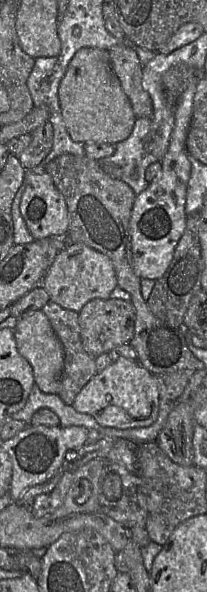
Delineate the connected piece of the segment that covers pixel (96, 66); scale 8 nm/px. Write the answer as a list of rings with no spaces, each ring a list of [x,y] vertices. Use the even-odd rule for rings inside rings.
[[[84,47],[76,52],[68,65],[58,90],[62,118],[70,138],[77,143],[109,143],[116,145],[132,133],[136,116],[131,102],[112,70],[109,52],[105,49]]]

